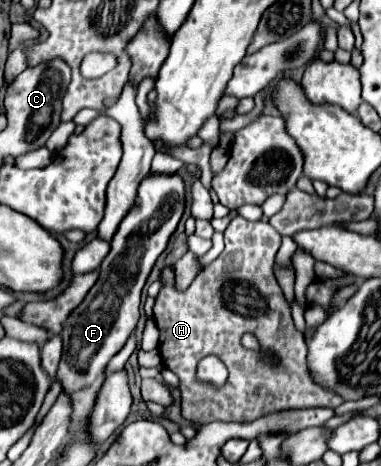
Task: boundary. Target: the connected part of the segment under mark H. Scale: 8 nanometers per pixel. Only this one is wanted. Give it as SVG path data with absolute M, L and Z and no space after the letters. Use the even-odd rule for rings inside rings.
M241 216L233 218L231 224L225 230L225 250L219 254L217 260L213 260L207 268L203 268L191 286L187 290L179 290L175 286L174 267L165 267L160 280L162 288L155 300L153 314L155 314L155 324L161 332L161 356L165 368L173 370L181 378L181 414L185 420L195 422L197 426L209 424L215 420L221 422L251 422L261 416L273 414L273 412L283 412L283 410L293 410L293 408L315 408L315 406L327 406L327 408L337 408L343 404L343 398L335 394L333 390L315 384L315 378L309 370L307 364L307 344L303 334L295 328L295 322L291 318L291 308L285 300L285 294L281 286L277 284L273 276L273 262L275 254L281 246L281 236L271 228L271 224L265 222L249 222ZM243 334L253 334L263 350L273 350L279 358L279 366L267 366L261 360L261 352L251 352L243 348L241 338ZM215 354L223 360L223 364L229 370L227 384L223 388L209 388L205 384L195 382L195 372L197 364L201 358Z

